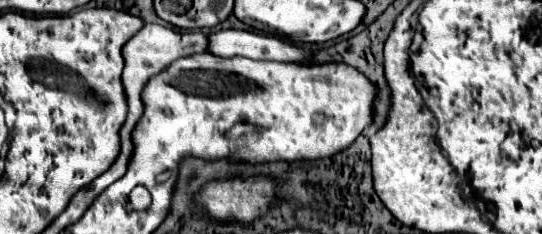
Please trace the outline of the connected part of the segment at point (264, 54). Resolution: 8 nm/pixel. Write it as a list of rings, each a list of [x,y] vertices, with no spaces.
[[[220,30],[208,34],[206,52],[214,56],[244,56],[250,60],[274,60],[274,62],[302,62],[304,50],[278,40],[276,36],[246,32],[246,30]]]

